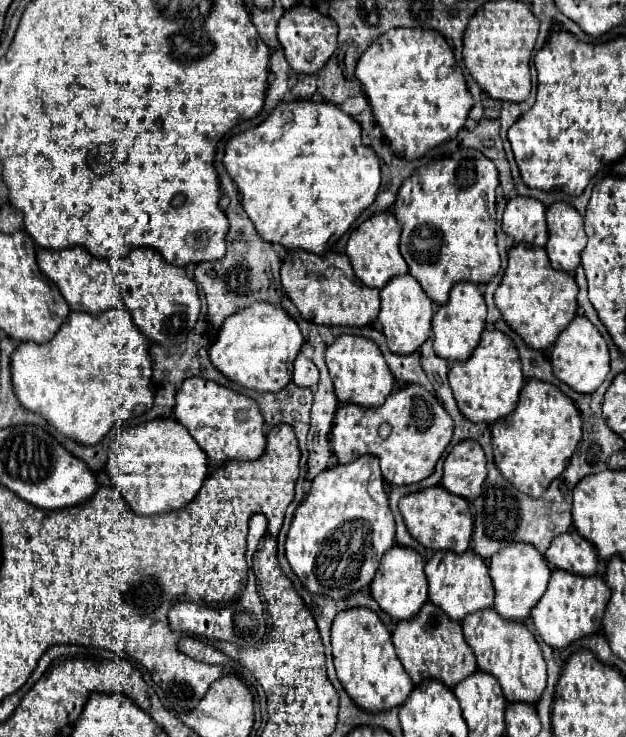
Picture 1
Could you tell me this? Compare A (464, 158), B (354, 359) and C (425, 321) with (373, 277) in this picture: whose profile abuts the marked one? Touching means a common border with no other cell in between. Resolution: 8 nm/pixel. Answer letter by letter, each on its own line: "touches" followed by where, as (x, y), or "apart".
A: touches (399, 241)
B: apart
C: touches (391, 279)

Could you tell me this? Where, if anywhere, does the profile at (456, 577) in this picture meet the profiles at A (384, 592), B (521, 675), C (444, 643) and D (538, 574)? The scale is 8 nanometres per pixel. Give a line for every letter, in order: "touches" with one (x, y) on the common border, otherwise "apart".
A: touches (426, 580)
B: touches (475, 611)
C: touches (444, 612)
D: touches (492, 583)

